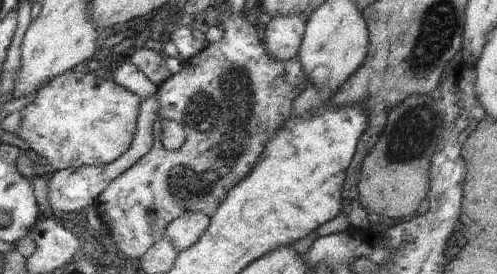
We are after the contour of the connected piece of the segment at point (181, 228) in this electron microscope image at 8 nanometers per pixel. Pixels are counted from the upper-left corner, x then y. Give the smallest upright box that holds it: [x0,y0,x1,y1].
[165,212,210,252]

